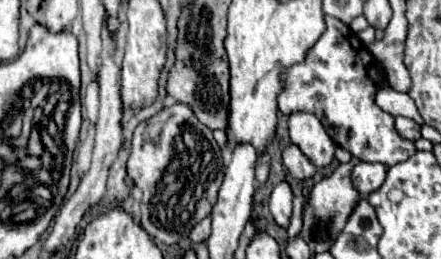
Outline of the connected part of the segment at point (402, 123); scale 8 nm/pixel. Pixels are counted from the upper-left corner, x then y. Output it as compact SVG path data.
M396 117L396 129L398 129L398 133L400 133L404 139L416 141L416 139L422 137L422 135L420 135L420 125L414 123L412 119L406 119L406 117Z

